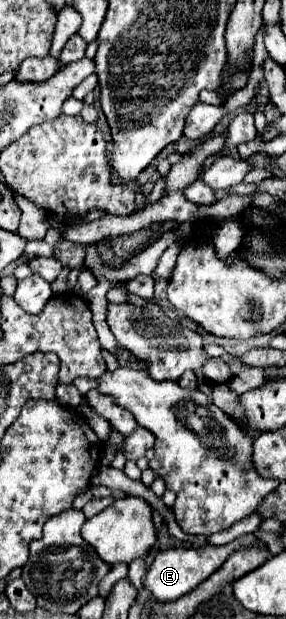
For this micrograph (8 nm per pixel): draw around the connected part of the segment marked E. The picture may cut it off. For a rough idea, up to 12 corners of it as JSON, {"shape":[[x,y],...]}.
{"shape":[[241,545],[177,547],[155,555],[143,585],[177,601],[215,573]]}

